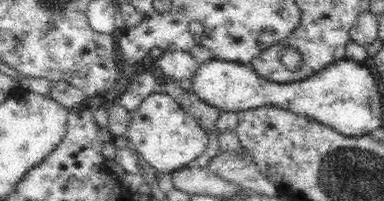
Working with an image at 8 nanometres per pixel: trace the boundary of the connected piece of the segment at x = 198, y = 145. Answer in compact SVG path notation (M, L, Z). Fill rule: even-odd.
M152 93L132 114L132 124L127 127L126 138L131 149L168 177L173 171L191 165L208 147L208 135L200 123L189 115L166 93Z

